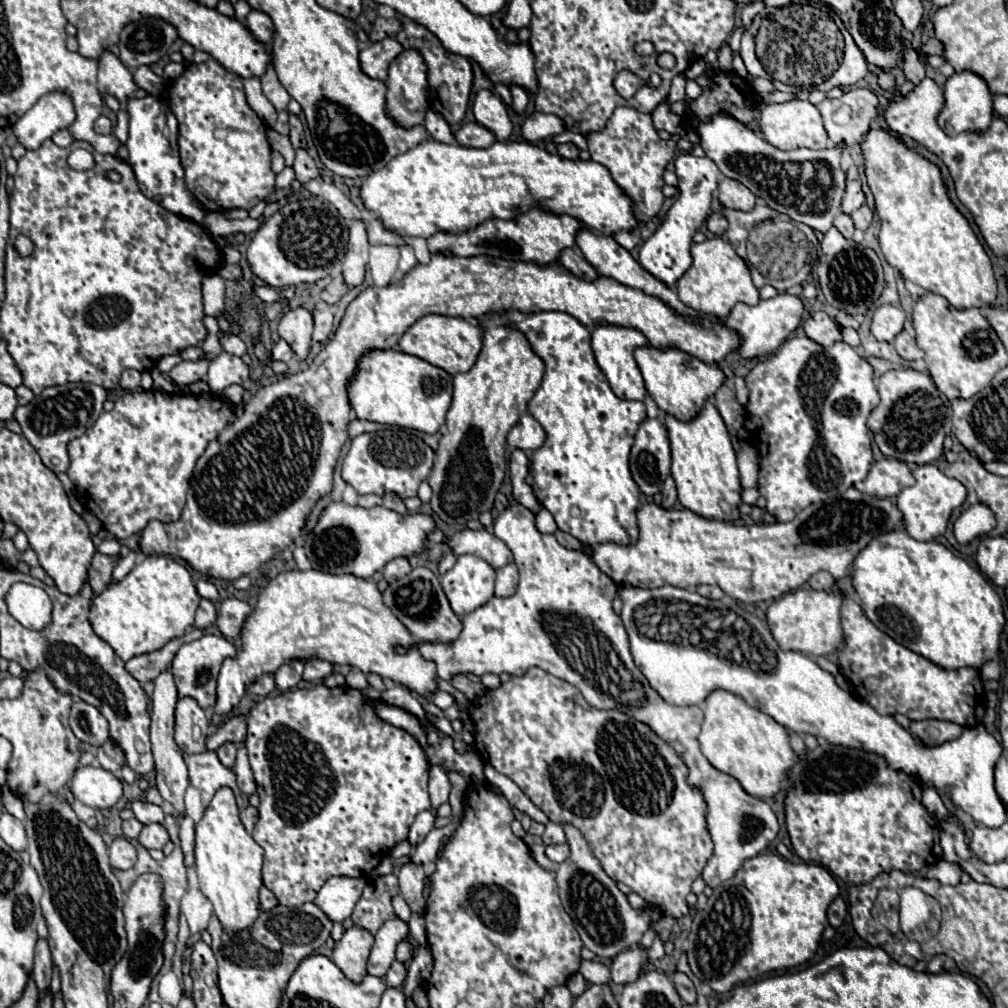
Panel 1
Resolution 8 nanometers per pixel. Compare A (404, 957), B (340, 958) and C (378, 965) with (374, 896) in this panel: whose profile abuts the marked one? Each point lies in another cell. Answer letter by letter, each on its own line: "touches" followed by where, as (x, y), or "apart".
A: apart
B: touches (364, 928)
C: touches (384, 922)

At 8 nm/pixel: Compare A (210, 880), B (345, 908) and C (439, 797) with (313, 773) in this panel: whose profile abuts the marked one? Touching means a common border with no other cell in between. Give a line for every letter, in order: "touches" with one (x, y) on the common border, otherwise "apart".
A: touches (263, 857)
B: touches (338, 875)
C: touches (428, 788)

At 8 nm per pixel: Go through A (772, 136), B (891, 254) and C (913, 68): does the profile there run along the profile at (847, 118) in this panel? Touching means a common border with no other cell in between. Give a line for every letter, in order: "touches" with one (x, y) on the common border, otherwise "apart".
A: touches (824, 126)
B: touches (865, 133)
C: apart

